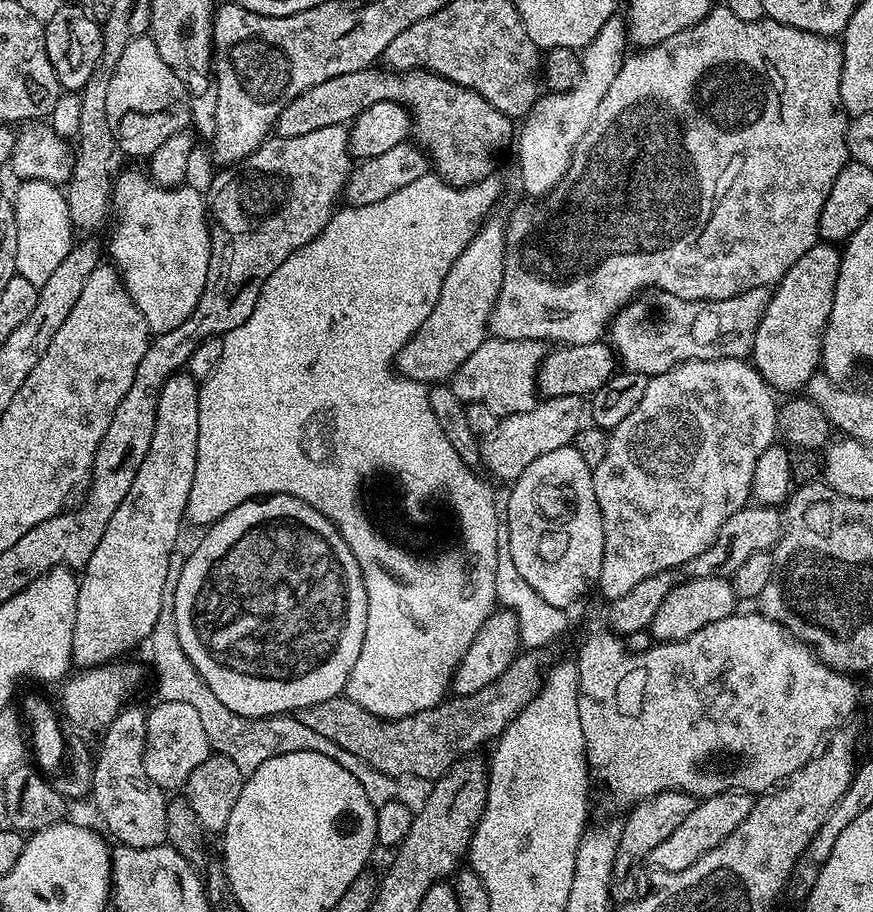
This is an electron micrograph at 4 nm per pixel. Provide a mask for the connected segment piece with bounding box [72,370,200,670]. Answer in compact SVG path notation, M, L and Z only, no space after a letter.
M187 371L175 372L173 376L165 382L162 390L158 394L158 406L156 407L156 417L154 418L154 438L150 438L150 450L146 450L146 458L142 458L142 466L138 466L138 474L134 474L134 483L130 485L130 494L122 498L118 510L114 510L114 518L110 518L110 526L106 526L106 534L102 534L102 542L94 546L94 554L90 554L90 562L85 564L82 575L79 577L80 589L78 590L78 602L76 603L76 621L74 622L74 642L72 643L72 663L77 669L98 668L101 664L115 661L122 652L128 651L135 644L140 644L151 637L154 630L154 622L166 608L166 592L164 587L169 587L168 567L171 566L172 551L176 548L176 539L180 536L180 519L183 521L188 507L188 495L194 482L194 466L196 465L196 455L198 454L198 414L200 413L200 384L197 377L189 376Z

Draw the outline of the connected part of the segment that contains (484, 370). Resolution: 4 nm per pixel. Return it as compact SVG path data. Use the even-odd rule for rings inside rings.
M484 339L470 361L472 368L472 388L464 384L464 372L456 371L450 377L450 386L454 394L460 396L460 401L466 404L482 402L489 410L494 410L497 418L510 414L525 412L533 407L538 396L536 372L546 355L546 344L543 340L497 340ZM533 399L533 400L532 400Z

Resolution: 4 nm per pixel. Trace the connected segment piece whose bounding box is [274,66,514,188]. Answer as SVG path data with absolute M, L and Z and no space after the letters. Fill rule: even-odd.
M380 66L363 68L357 72L342 74L338 78L326 78L326 82L318 82L318 86L310 86L305 92L298 94L294 102L290 102L280 111L274 132L282 138L298 138L298 134L310 134L310 130L322 130L322 126L347 125L355 120L359 112L366 110L374 102L383 100L403 104L408 109L408 115L412 118L415 143L430 157L435 175L446 183L453 184L455 188L464 188L467 184L473 184L493 175L497 171L496 159L499 158L500 151L508 143L509 147L514 140L514 120L504 116L486 98L480 97L476 92L456 85L444 77L436 76L432 72L417 70L393 72Z

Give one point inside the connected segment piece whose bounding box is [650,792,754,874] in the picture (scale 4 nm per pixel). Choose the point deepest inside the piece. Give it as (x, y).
(715, 817)

